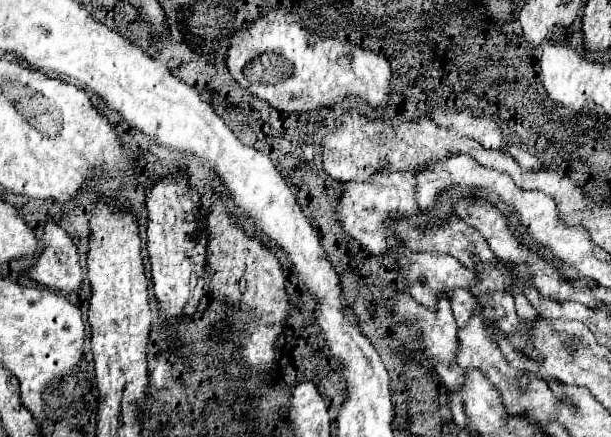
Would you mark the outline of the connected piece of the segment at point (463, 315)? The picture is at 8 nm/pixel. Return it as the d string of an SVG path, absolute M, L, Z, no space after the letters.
M454 290L454 294L450 296L450 306L458 322L458 328L462 328L468 320L472 320L472 312L480 308L476 302L478 298L474 298L468 290Z

